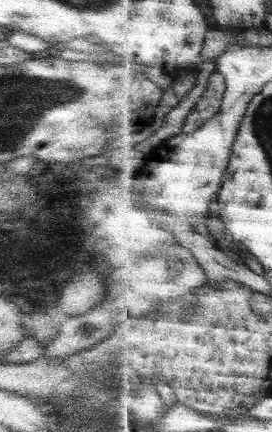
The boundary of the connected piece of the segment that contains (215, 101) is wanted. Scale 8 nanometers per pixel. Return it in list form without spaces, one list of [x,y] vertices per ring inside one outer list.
[[[215,71],[211,74],[205,94],[199,99],[193,112],[187,117],[183,133],[191,134],[209,122],[215,115],[220,113],[222,101],[226,93],[226,79],[222,73]]]

